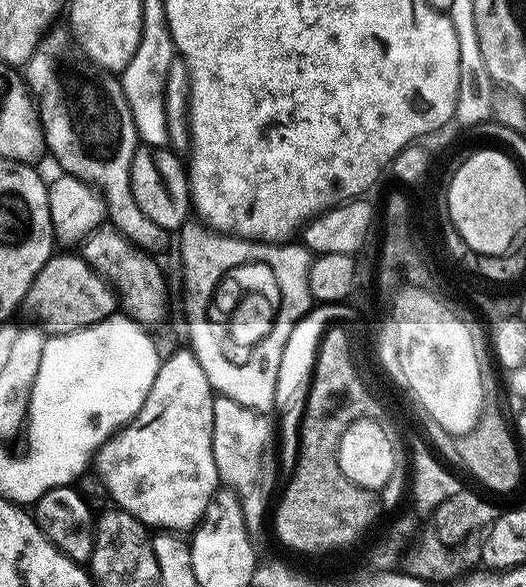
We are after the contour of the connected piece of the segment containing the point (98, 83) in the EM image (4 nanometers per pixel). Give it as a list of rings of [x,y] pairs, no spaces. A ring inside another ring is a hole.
[[[52,25],[39,38],[37,49],[25,64],[25,87],[32,100],[37,101],[39,124],[43,127],[43,141],[46,150],[51,151],[53,158],[59,162],[59,171],[80,179],[82,183],[90,183],[96,191],[102,193],[107,201],[107,219],[110,226],[120,231],[130,243],[134,243],[141,251],[156,253],[167,247],[169,232],[161,229],[161,225],[153,225],[145,213],[141,213],[141,205],[133,197],[131,188],[131,162],[136,147],[141,140],[135,131],[133,113],[129,109],[129,101],[123,88],[123,80],[118,74],[104,71],[83,52],[74,31],[70,26]]]

